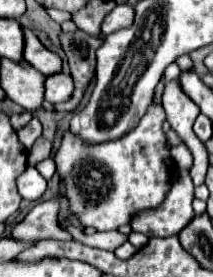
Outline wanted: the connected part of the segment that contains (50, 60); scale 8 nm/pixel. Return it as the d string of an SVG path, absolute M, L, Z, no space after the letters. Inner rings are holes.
M25 31L25 61L29 61L43 75L57 75L63 69L63 61L57 53L43 47L43 43L31 33Z

